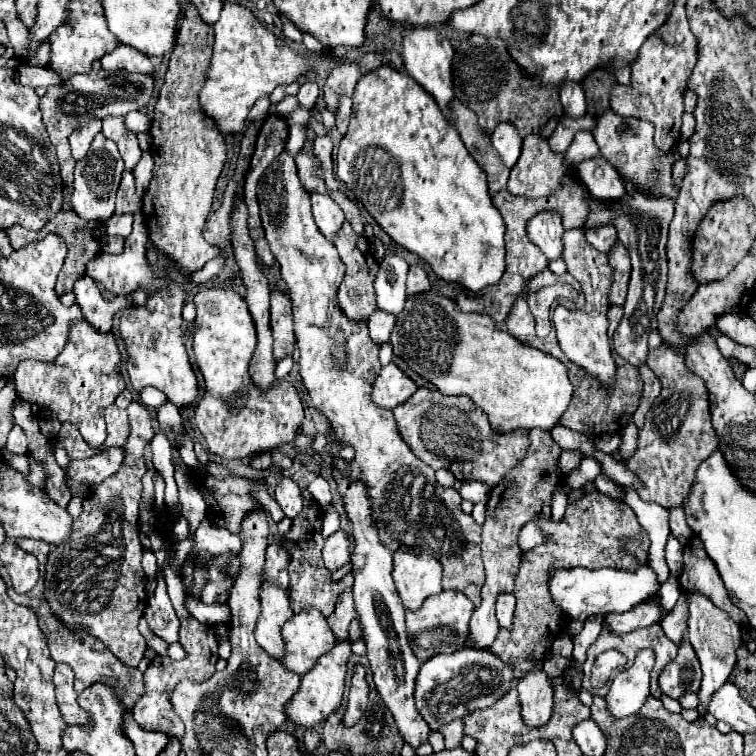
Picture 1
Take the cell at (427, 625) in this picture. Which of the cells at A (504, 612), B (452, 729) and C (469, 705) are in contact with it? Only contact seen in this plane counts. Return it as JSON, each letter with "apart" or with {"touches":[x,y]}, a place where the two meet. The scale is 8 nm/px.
{"A":"apart","B":"apart","C":{"touches":[443,653]}}

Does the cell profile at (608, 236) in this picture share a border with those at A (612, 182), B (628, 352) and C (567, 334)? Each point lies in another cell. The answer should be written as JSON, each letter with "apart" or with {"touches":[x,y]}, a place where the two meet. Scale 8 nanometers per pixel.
{"A":"apart","B":{"touches":[606,224]},"C":{"touches":[592,245]}}

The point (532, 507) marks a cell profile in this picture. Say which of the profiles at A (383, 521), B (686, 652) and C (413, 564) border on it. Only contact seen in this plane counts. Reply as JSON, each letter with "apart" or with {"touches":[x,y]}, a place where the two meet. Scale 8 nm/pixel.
{"A":{"touches":[483,567]},"B":"apart","C":"apart"}

